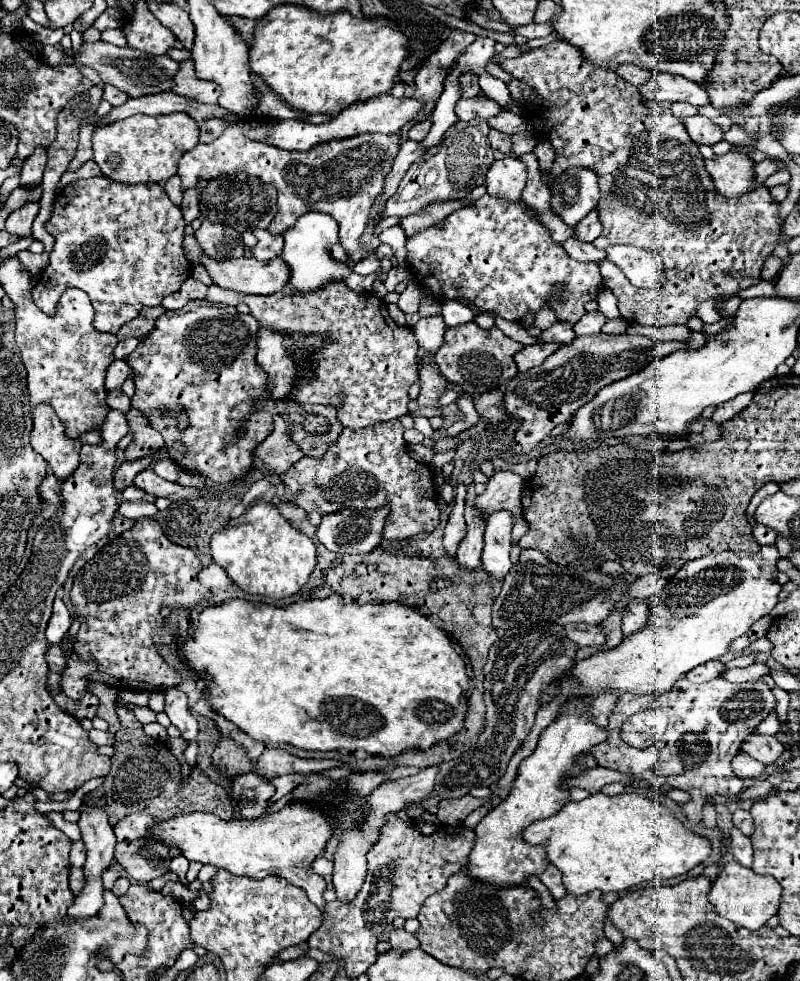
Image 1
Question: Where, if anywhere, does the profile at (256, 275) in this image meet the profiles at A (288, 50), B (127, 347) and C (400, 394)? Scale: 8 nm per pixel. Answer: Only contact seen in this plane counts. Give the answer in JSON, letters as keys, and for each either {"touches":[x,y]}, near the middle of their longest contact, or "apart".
{"A":"apart","B":"apart","C":{"touches":[247,293]}}

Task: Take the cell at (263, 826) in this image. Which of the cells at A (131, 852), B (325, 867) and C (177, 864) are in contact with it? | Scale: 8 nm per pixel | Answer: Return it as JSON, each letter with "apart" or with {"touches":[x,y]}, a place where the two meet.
{"A":{"touches":[159,841]},"B":{"touches":[313,868]},"C":{"touches":[184,856]}}

